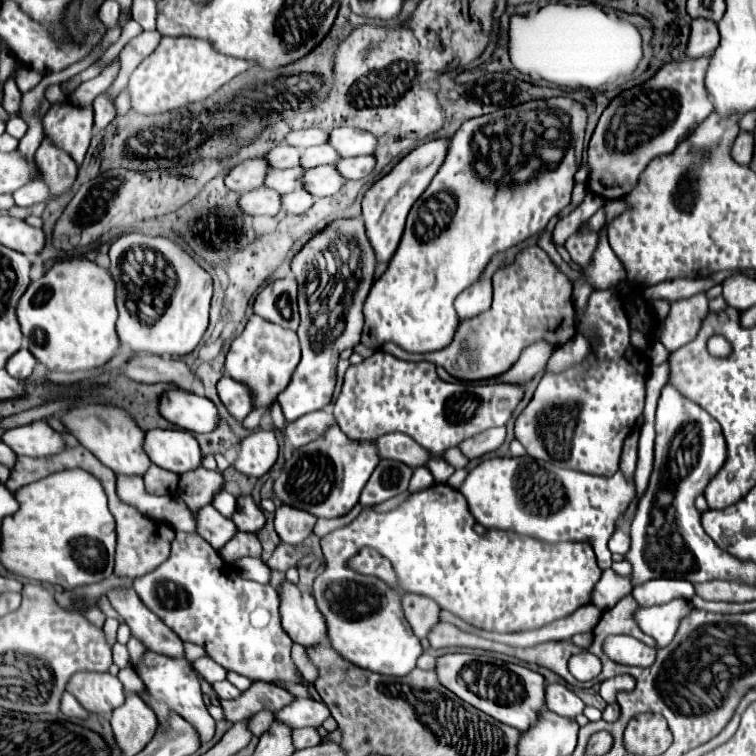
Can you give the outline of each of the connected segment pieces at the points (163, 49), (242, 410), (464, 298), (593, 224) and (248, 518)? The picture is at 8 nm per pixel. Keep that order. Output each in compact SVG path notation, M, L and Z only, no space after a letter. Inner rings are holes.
M162 36L156 50L151 53L129 78L131 108L139 114L159 114L205 100L225 82L245 72L251 66L247 60L225 56L217 52L207 40L190 36ZM165 60L165 64L161 64Z
M223 376L217 382L217 394L219 394L221 402L225 404L225 408L229 410L229 414L239 422L253 410L251 392L245 390L241 382L235 382L229 376Z
M479 278L475 284L465 288L457 300L455 300L455 310L461 320L473 318L491 306L491 280Z
M601 206L601 208L587 220L587 226L589 226L591 230L601 230L601 228L605 226L605 222L607 222L607 214L605 214L605 206Z
M251 496L237 498L237 510L231 516L231 520L243 532L259 532L265 524L265 516L259 510L259 506L253 502Z

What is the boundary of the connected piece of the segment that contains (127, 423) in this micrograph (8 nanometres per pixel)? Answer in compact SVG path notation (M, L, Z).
M89 404L89 406L79 406L63 416L59 416L61 424L79 440L81 446L91 450L105 466L109 466L115 474L137 474L143 476L147 468L151 466L149 456L143 450L143 430L133 422L133 418L117 406L103 406L103 404Z

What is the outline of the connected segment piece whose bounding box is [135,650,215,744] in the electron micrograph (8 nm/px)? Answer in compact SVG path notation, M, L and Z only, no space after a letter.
M147 650L143 654L143 658L139 660L139 664L135 666L135 672L139 674L139 678L145 684L145 692L139 694L143 698L143 702L155 712L157 722L161 728L167 726L169 714L177 714L181 718L185 718L195 732L199 734L199 742L207 744L213 734L215 734L215 720L211 718L211 714L207 712L207 706L203 702L203 692L201 692L201 680L195 674L195 670L191 668L191 662L187 658L169 658L169 656L161 656L157 652Z

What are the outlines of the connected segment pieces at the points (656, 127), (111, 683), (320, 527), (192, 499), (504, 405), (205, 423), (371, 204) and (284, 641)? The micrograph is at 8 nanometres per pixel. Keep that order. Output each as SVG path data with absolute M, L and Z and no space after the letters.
M687 58L683 62L667 62L663 64L653 78L649 78L647 82L627 88L623 90L619 96L615 96L611 100L611 104L603 110L599 124L591 136L589 142L589 156L587 162L591 166L589 172L589 188L603 196L605 200L617 200L623 198L625 194L629 194L633 190L633 184L637 184L639 174L645 170L645 166L661 154L669 154L677 148L677 144L681 140L687 138L687 132L691 134L693 128L697 128L697 124L701 124L715 108L713 102L709 100L707 88L705 88L705 72L709 66L709 58Z
M77 672L71 676L65 688L77 698L77 702L93 714L111 714L125 702L123 684L109 672Z
M357 504L349 514L341 516L341 518L333 518L333 520L319 518L317 524L315 524L315 534L317 534L317 536L325 536L325 534L329 534L329 532L333 532L333 530L337 530L337 528L341 528L341 526L347 526L347 524L361 512L361 510L363 510L363 506Z
M197 466L195 470L179 476L179 494L193 512L197 512L205 504L211 504L213 496L221 488L223 488L223 476L217 470Z
M379 350L361 364L347 368L343 390L335 402L335 418L339 428L359 442L389 432L409 434L417 444L431 450L433 458L427 468L437 484L445 484L455 468L443 460L443 452L487 428L505 426L521 402L523 390L525 386L511 384L449 384L437 376L431 362L405 362Z
M167 390L159 396L159 412L171 424L189 432L211 432L217 426L217 408L211 400L185 390Z
M435 138L429 140L417 148L413 148L407 156L403 156L389 174L385 174L381 180L377 180L363 196L363 220L367 228L369 242L373 244L373 250L377 252L377 260L391 260L395 254L403 228L405 218L415 204L415 200L425 192L433 176L439 172L441 164L445 162L445 156L449 152L449 138Z
M177 532L171 544L171 556L163 564L159 564L153 572L135 578L133 588L143 600L143 604L153 614L157 614L183 642L193 642L201 646L201 636L203 636L205 640L203 648L225 670L233 670L255 682L257 680L299 682L299 672L291 660L293 642L281 628L277 590L273 590L269 584L259 584L239 578L239 574L233 568L227 568L219 552L213 550L209 544L205 544L205 540L201 540L201 536L197 536L195 532Z

